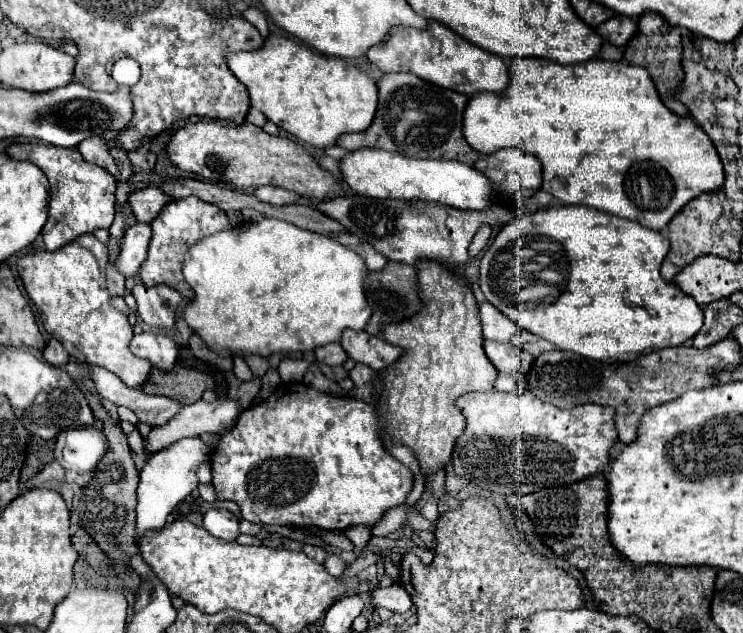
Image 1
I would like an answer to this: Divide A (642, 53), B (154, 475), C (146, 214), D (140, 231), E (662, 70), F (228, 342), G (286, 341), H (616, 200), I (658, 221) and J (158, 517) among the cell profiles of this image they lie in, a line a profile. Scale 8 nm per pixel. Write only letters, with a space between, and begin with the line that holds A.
A E
B J
C
D
F G
H I

